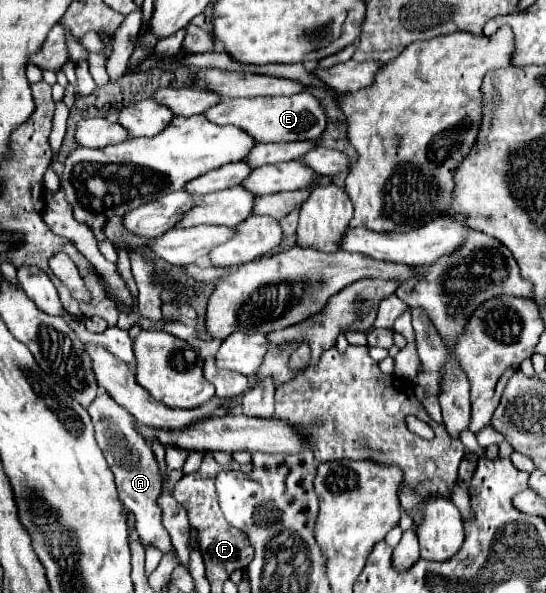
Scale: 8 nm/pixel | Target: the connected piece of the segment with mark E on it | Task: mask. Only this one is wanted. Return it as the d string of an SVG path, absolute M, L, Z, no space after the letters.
M297 93L289 97L251 97L251 99L225 97L219 105L207 109L205 117L217 125L237 125L239 129L255 137L257 143L319 139L327 127L325 109L321 101L311 93Z

